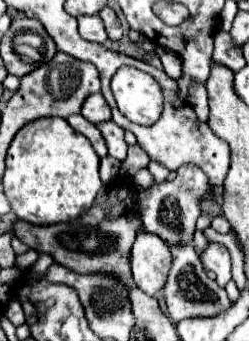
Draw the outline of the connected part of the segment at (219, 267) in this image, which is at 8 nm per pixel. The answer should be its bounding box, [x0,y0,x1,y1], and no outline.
[202,243,230,287]

